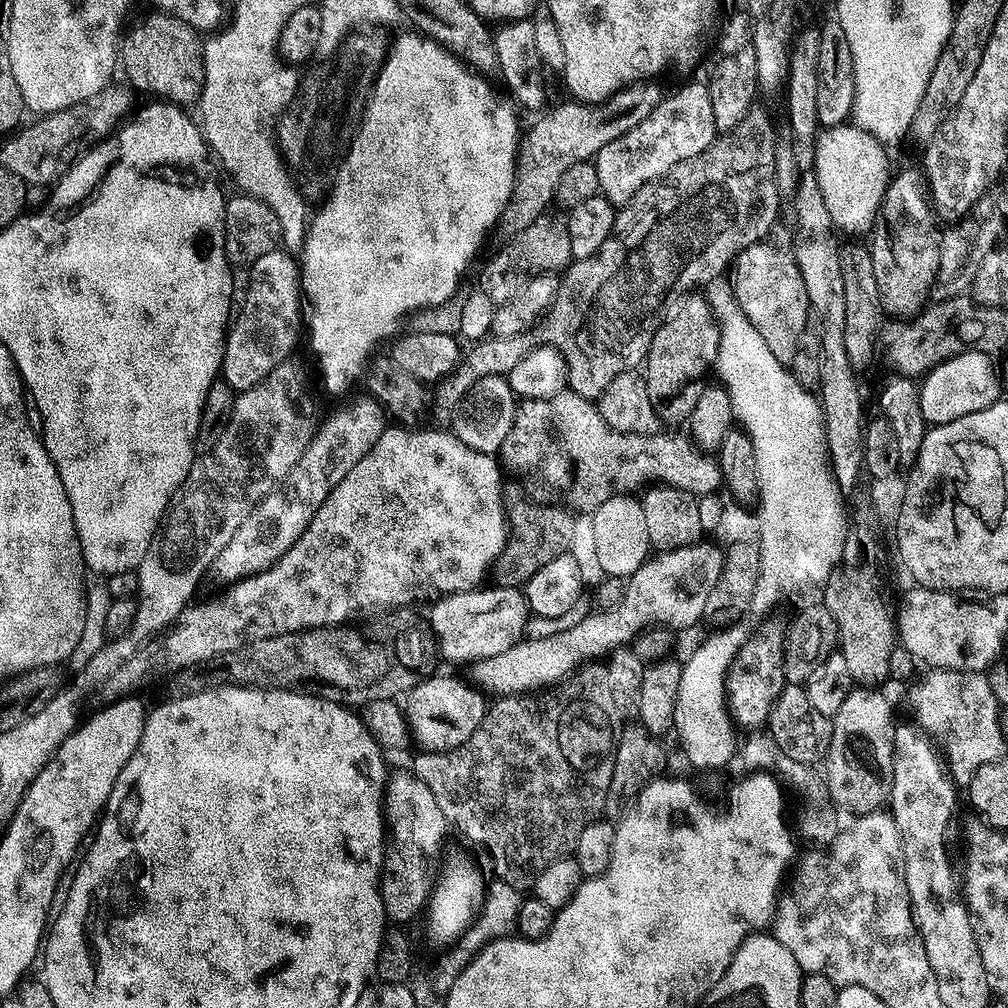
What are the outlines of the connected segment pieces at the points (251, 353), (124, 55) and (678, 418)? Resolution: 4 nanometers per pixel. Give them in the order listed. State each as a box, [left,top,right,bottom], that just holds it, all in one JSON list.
[[222,250,302,394],[118,11,204,106],[644,294,720,425]]

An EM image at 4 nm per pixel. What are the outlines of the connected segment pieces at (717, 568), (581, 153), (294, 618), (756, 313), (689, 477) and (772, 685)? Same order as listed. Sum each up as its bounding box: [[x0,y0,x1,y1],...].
[[471,543,725,698],[498,82,659,238],[94,426,508,706],[734,243,810,366],[498,390,722,514],[724,632,786,730]]

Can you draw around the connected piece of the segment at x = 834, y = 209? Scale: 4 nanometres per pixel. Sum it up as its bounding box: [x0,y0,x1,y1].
[812,122,892,233]

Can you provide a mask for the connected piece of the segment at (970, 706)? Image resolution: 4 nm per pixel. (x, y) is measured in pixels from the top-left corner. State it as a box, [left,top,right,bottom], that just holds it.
[908,668,1006,786]

